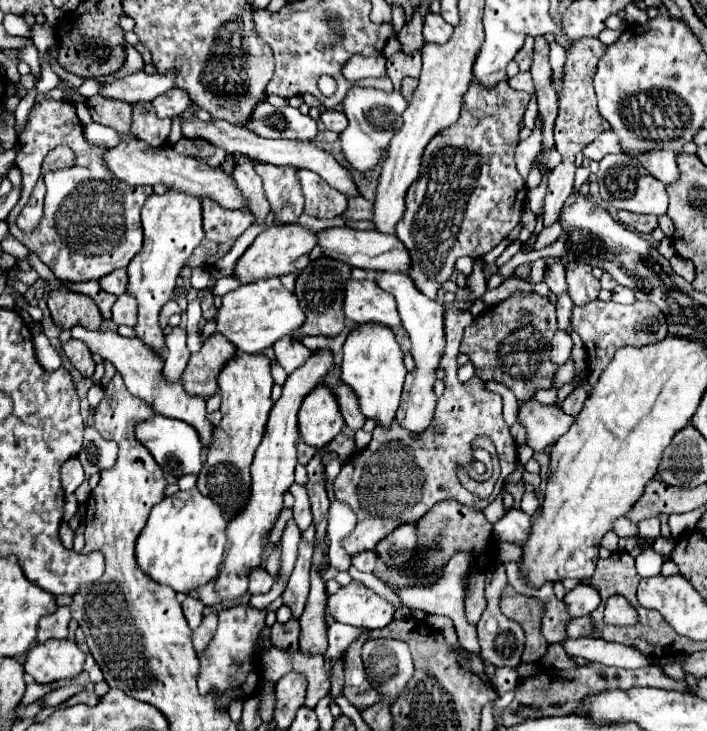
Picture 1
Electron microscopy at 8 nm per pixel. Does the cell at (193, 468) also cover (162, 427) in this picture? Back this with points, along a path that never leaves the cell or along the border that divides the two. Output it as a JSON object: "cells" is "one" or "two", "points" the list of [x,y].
{"cells":"one","points":[[184,446]]}

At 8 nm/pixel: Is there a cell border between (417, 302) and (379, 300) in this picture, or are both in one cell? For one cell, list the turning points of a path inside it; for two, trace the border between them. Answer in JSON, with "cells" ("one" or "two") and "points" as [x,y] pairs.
{"cells":"two","points":[[373,277],[376,284],[382,290],[392,294],[393,299],[395,299],[401,326]]}

